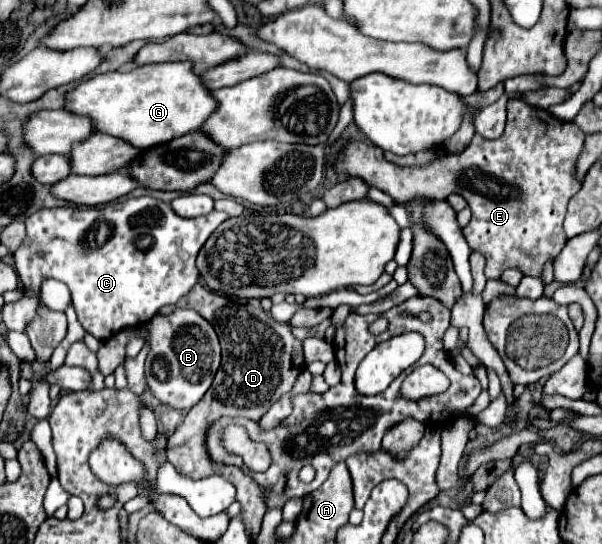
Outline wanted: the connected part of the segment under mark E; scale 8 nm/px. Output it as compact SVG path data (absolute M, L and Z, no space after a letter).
M510 99L510 101L508 101L508 121L506 121L506 129L504 129L502 137L498 137L498 139L494 139L494 141L484 139L482 135L476 133L476 135L472 137L470 145L468 145L462 153L458 153L458 155L444 155L442 159L434 161L434 163L428 165L428 167L396 167L396 165L392 165L392 163L388 163L388 161L384 159L382 149L372 147L372 145L366 145L366 143L350 143L350 145L346 145L344 153L338 157L336 169L338 169L338 171L344 171L344 173L350 173L350 175L362 177L368 185L374 185L374 187L378 187L380 191L388 193L396 203L408 203L408 201L414 199L416 195L426 195L426 197L430 197L430 199L442 199L442 195L460 193L460 195L468 201L468 207L472 209L472 219L470 219L470 223L468 223L462 231L464 231L464 237L466 237L470 249L472 249L472 251L478 251L478 253L482 253L482 255L486 257L486 277L488 277L488 279L500 279L500 275L502 275L506 269L510 269L510 267L518 267L518 269L522 269L524 275L530 275L530 277L542 277L546 261L550 261L550 259L554 261L554 259L560 255L560 251L562 251L562 247L566 245L566 241L568 241L568 239L566 239L566 233L564 233L564 229L562 229L562 221L564 221L566 205L568 205L570 197L572 197L574 193L578 193L578 189L580 189L580 185L582 185L582 183L578 181L578 177L576 177L576 161L578 161L580 153L582 153L582 147L584 147L584 133L578 129L576 123L572 123L572 121L560 121L560 119L556 119L552 113L548 113L546 109L530 107L530 105L528 105L526 101L522 101L522 99Z

